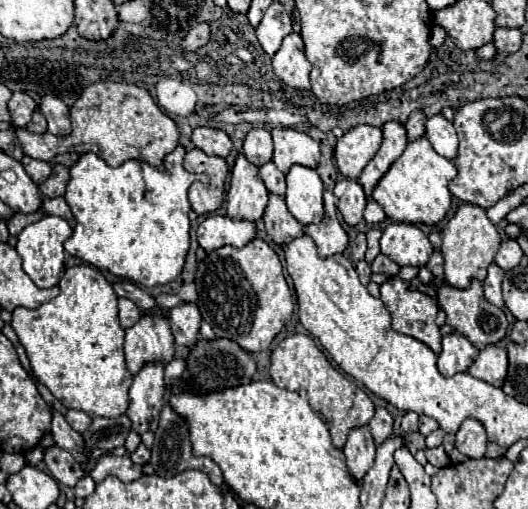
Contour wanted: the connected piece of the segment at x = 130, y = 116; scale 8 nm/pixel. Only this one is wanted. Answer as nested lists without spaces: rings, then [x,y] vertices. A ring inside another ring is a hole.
[[[105,81],[89,85],[71,107],[73,131],[65,137],[53,133],[29,133],[27,129],[17,129],[17,139],[23,145],[23,153],[51,161],[57,153],[87,153],[93,151],[105,159],[111,167],[121,165],[129,159],[143,159],[161,169],[163,155],[171,153],[179,145],[179,131],[173,119],[169,119],[151,99],[149,91],[137,85]]]

